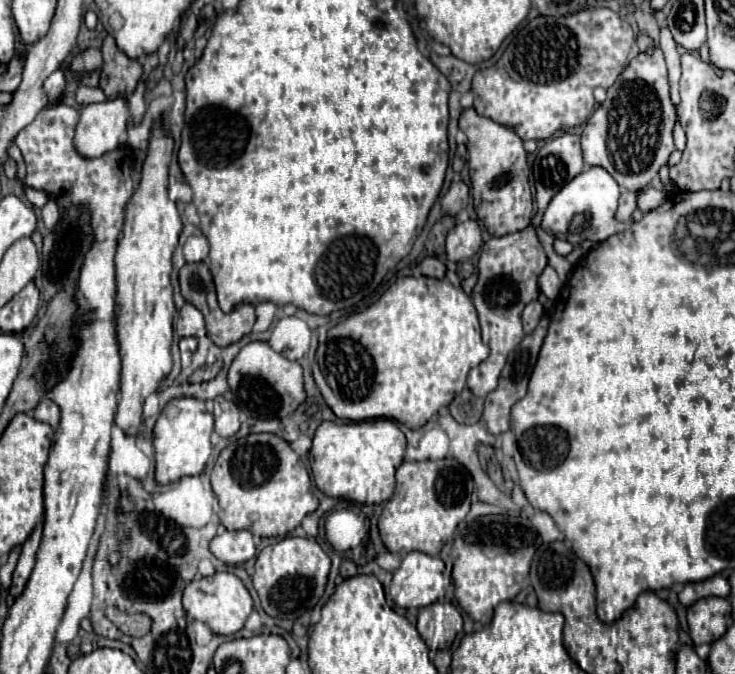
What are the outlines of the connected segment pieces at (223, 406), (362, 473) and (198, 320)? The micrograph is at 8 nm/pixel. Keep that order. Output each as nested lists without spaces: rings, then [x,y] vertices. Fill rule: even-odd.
[[[224,397],[216,399],[216,411],[214,411],[214,429],[220,437],[232,437],[238,433],[240,429],[240,421],[238,421],[238,407],[232,401],[226,401]]]
[[[374,419],[374,421],[360,421],[360,423],[332,423],[324,421],[318,425],[314,441],[312,441],[312,475],[322,493],[328,497],[344,497],[358,503],[384,503],[392,497],[394,491],[394,473],[404,459],[406,437],[398,429],[398,425],[390,419]]]
[[[186,303],[180,309],[180,317],[178,317],[178,323],[176,323],[178,335],[180,337],[190,337],[190,335],[196,335],[202,327],[204,327],[202,313],[192,303]]]

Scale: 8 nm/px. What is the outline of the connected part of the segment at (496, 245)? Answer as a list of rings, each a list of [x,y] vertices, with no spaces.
[[[532,227],[504,237],[492,237],[482,245],[478,261],[478,283],[472,289],[472,301],[480,317],[482,341],[490,345],[490,355],[480,363],[482,373],[482,393],[492,391],[498,385],[500,371],[506,363],[510,351],[522,341],[522,311],[524,307],[538,299],[538,277],[544,271],[548,259]]]

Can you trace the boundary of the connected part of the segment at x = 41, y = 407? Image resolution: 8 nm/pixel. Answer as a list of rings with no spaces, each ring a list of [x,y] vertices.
[[[46,397],[34,409],[34,417],[42,423],[48,423],[52,429],[56,429],[58,423],[60,423],[60,407],[56,407],[56,403]]]

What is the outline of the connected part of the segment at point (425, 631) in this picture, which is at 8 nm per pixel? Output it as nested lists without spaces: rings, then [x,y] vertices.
[[[438,602],[419,611],[418,633],[430,650],[449,649],[462,629],[463,618],[451,603]]]

